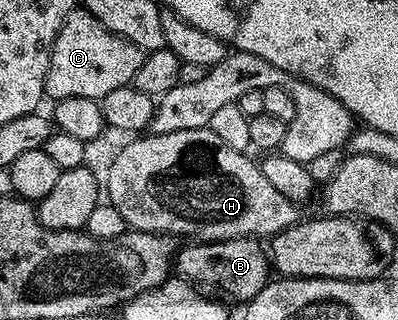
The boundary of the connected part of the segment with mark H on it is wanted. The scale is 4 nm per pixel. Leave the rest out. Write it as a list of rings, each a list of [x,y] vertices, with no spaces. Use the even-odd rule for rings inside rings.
[[[190,124],[185,128],[176,128],[172,132],[164,132],[163,134],[147,133],[145,136],[134,136],[129,139],[130,142],[114,159],[110,162],[110,171],[107,172],[106,178],[104,174],[104,190],[110,193],[108,198],[109,205],[116,208],[116,212],[120,212],[120,216],[124,216],[127,227],[131,231],[141,232],[144,234],[165,234],[167,236],[177,236],[182,240],[197,240],[199,243],[204,242],[223,242],[229,238],[249,238],[251,236],[273,236],[279,234],[281,230],[287,230],[289,226],[299,221],[299,207],[295,203],[289,202],[284,196],[280,196],[280,192],[276,192],[276,188],[272,188],[272,184],[268,184],[268,180],[264,180],[264,172],[261,165],[257,161],[253,162],[249,157],[249,153],[237,150],[236,148],[228,148],[228,144],[224,144],[224,140],[220,140],[220,136],[216,136],[216,132],[212,132],[205,125]]]

